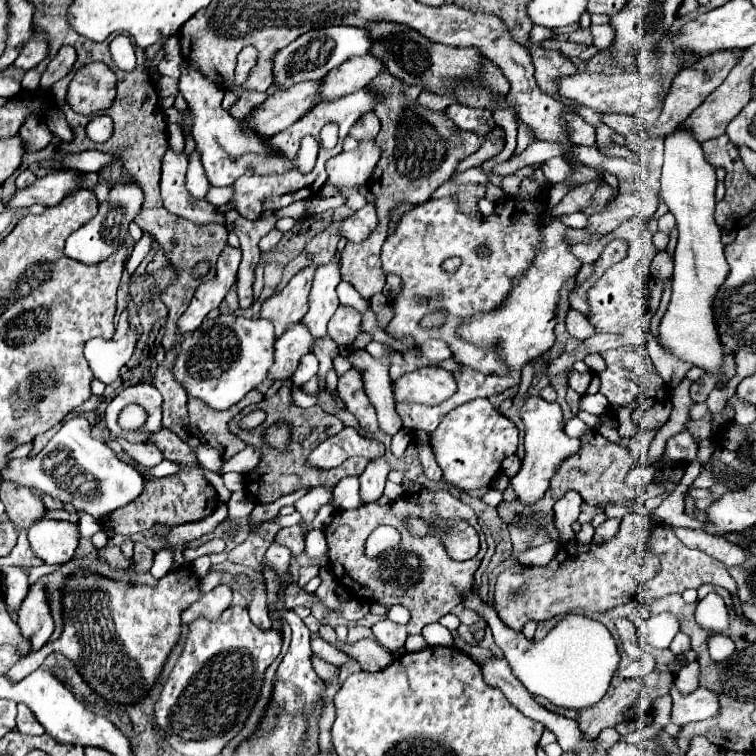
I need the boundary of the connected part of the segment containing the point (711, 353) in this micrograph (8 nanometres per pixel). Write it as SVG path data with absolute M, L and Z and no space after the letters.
M676 126L674 132L666 134L664 140L664 166L662 166L662 200L666 202L666 206L670 208L670 212L674 214L676 222L678 222L678 246L676 246L676 256L674 256L674 286L672 286L672 298L668 304L666 314L660 320L658 326L658 342L660 346L676 356L682 362L690 362L692 366L702 368L704 372L712 372L716 374L720 380L716 384L718 390L724 390L726 382L722 380L722 366L724 366L724 344L720 342L720 332L716 326L716 318L714 318L714 298L718 288L724 284L726 276L728 276L728 262L724 258L724 244L722 244L722 230L716 224L714 212L716 212L716 168L708 162L702 144L696 142L696 138L692 136L692 130L680 128Z

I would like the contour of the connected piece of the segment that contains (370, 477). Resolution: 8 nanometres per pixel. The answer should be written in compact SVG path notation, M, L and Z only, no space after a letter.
M380 456L380 458L368 462L366 470L360 474L360 496L366 504L374 502L382 496L390 470L392 470L392 466L386 456Z

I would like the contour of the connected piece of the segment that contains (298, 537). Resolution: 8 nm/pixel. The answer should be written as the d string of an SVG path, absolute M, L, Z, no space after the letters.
M298 526L280 528L280 532L276 534L274 542L286 546L292 552L292 556L298 556L304 550L304 532Z

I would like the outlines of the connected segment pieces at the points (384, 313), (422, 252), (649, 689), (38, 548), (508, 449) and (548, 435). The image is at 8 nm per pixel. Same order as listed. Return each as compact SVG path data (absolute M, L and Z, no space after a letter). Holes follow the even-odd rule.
M374 294L370 298L370 304L372 304L372 310L378 314L378 320L380 320L380 326L384 322L388 322L388 318L392 318L392 310L388 310L388 300L384 294Z
M524 178L520 182L520 194L508 196L494 206L492 216L468 216L460 212L458 200L452 196L440 200L428 200L408 210L394 234L390 234L382 246L382 270L386 274L396 274L402 278L402 290L390 302L394 308L394 318L384 326L384 330L396 338L412 338L414 348L420 348L428 340L444 340L452 348L454 362L460 366L470 366L484 374L506 376L508 366L500 360L500 346L480 348L460 336L460 326L464 320L498 310L514 288L514 280L520 280L530 270L536 254L542 248L542 204L546 190L534 178ZM480 244L490 246L490 256L480 258L476 248ZM460 256L462 264L456 274L442 270L446 258ZM422 296L428 302L418 304L416 298ZM436 308L448 310L446 326L438 330L422 330L418 326L420 318Z
M666 650L666 656L658 656L658 660L654 660L652 666L648 666L648 668L644 668L640 672L636 672L636 670L620 670L616 674L616 678L612 678L610 688L604 694L604 698L596 706L590 706L588 710L564 710L564 708L552 706L548 700L544 700L542 706L556 712L556 714L574 718L580 724L580 730L584 730L584 734L592 734L592 738L596 738L600 734L600 730L604 730L608 726L616 726L616 724L620 724L624 720L650 714L654 702L660 696L670 694L670 688L672 688L674 678L676 678L676 670L678 670L676 656L670 650Z
M40 520L40 526L32 526L28 532L32 552L46 564L58 564L72 558L78 548L78 528L70 522Z
M476 398L450 410L430 434L430 444L446 482L462 490L480 490L494 482L506 458L516 456L518 428L506 416L498 414L488 398Z
M530 396L524 406L522 406L522 422L526 426L526 436L524 436L524 446L526 446L526 456L522 460L520 472L510 478L510 486L516 494L516 500L522 502L522 506L532 506L536 504L548 490L550 480L554 478L556 470L560 464L576 454L580 450L582 442L578 438L568 438L564 432L564 420L562 420L562 408L556 402L546 402L540 396Z

